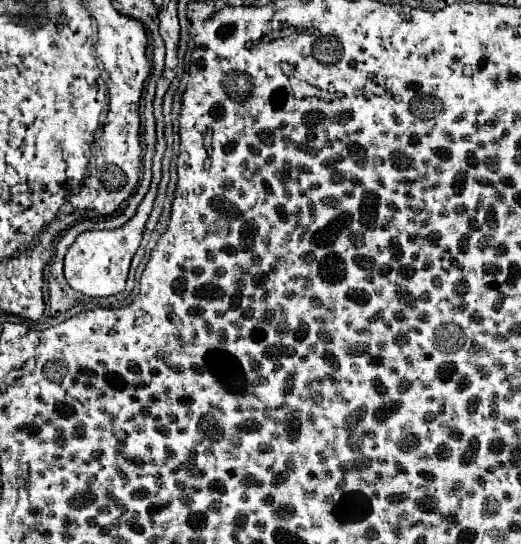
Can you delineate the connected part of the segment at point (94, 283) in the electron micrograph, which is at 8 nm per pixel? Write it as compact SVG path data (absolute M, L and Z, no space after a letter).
M154 157L152 161L156 161L156 165L152 165L152 183L150 183L146 197L138 205L136 215L128 223L124 223L122 227L116 227L116 229L84 231L68 247L66 257L64 257L64 277L66 277L66 283L72 289L76 289L76 291L80 291L88 297L108 297L108 295L116 295L116 293L124 291L128 267L130 267L132 255L136 253L136 249L140 245L142 229L148 221L148 215L150 215L150 209L152 209L152 203L154 203L154 197L156 197L156 191L158 191L158 183L160 183L160 177L162 177L162 171L160 171L162 159Z

